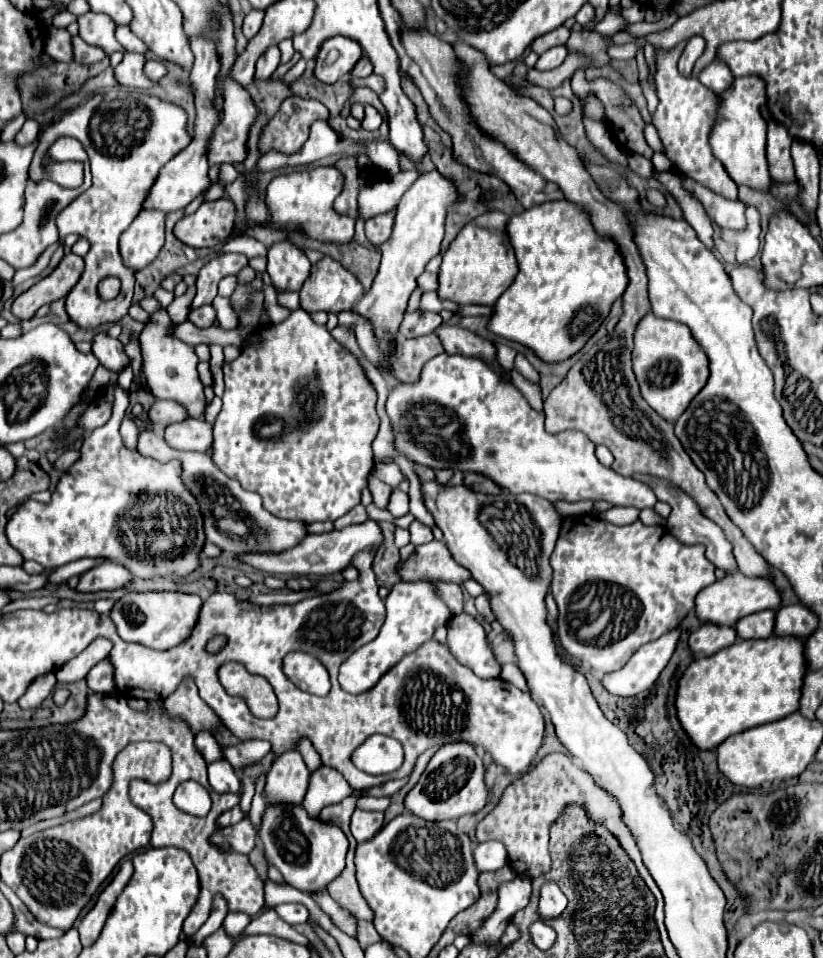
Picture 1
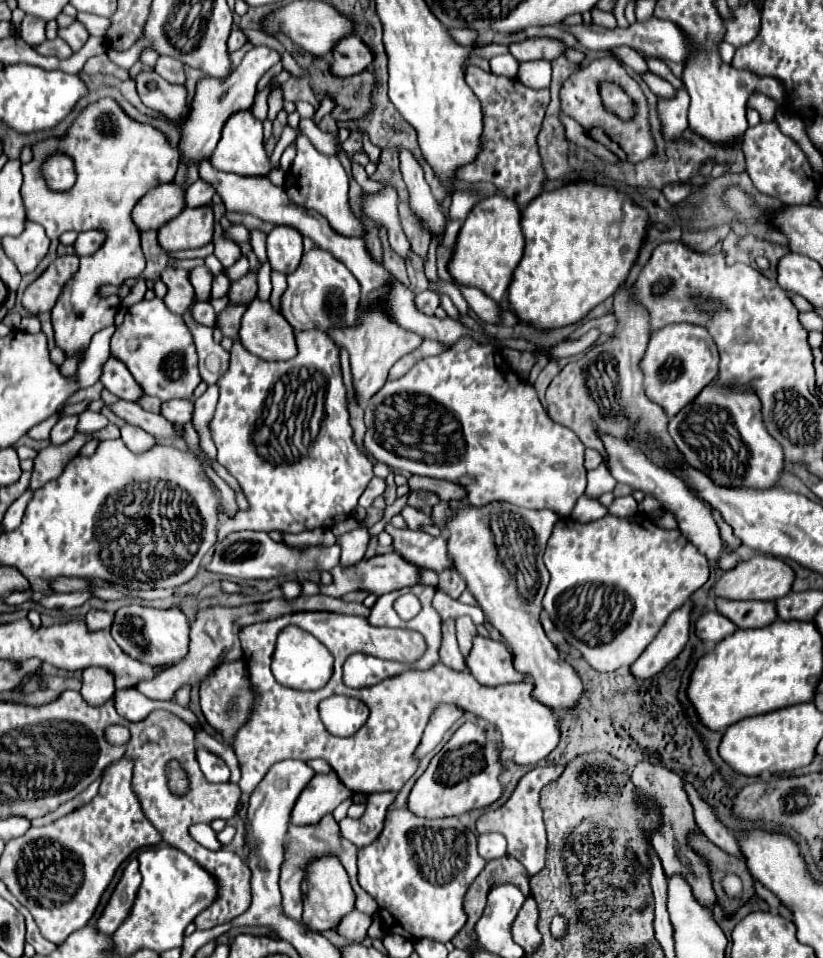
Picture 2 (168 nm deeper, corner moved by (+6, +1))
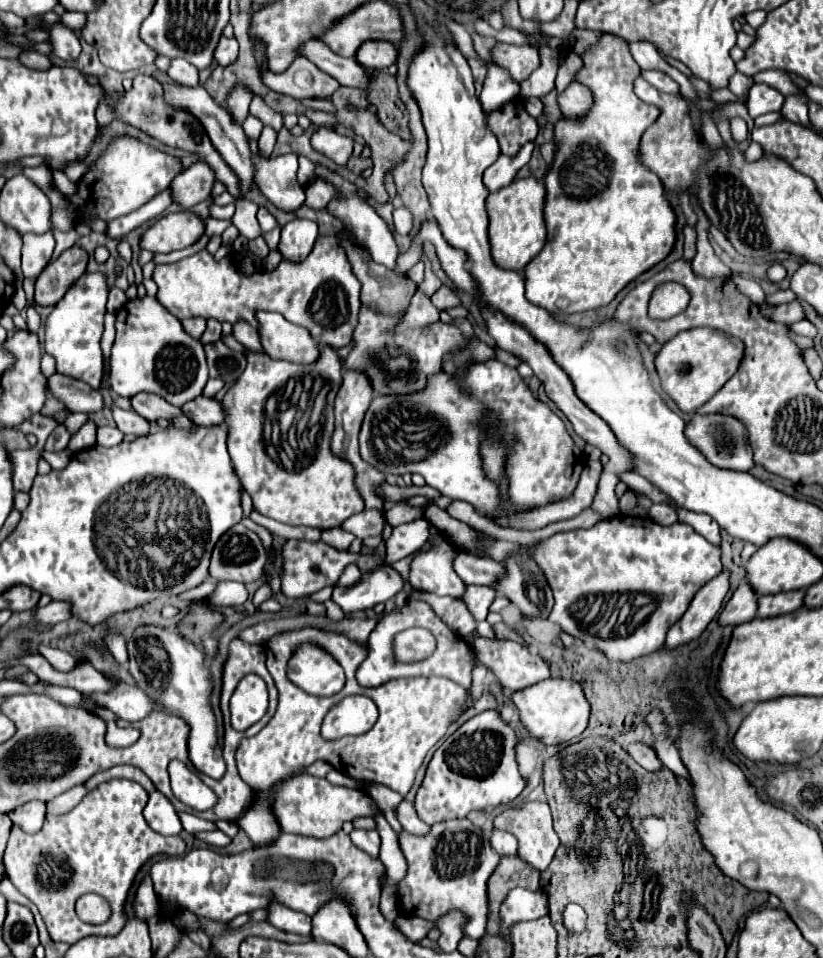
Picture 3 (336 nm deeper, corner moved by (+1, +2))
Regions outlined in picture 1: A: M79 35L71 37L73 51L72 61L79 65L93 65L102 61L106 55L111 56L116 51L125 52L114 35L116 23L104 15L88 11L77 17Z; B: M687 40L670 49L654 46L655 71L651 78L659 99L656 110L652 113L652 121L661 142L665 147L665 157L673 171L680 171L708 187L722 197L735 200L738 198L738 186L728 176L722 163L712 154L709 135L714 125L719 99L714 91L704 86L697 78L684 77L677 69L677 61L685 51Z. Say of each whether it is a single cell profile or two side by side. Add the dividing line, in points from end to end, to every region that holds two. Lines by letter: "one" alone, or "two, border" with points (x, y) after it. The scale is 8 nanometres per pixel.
A: two, border (78, 36), (89, 44), (97, 46), (105, 55)
B: one

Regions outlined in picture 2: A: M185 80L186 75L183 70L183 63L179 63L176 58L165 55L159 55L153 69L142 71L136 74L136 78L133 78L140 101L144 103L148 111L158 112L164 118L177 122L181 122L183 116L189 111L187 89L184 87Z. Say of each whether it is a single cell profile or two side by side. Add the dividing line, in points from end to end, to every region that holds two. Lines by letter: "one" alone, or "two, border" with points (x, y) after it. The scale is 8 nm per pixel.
A: two, border (152, 69), (166, 80), (183, 85)

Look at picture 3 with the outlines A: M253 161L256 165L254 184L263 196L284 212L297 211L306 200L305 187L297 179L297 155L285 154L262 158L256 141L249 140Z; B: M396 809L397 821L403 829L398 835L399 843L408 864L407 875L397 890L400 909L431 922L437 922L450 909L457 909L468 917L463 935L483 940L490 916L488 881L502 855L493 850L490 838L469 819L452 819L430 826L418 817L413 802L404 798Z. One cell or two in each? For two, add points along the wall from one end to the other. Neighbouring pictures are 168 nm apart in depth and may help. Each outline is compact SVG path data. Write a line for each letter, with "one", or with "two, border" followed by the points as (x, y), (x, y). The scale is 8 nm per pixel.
A: one
B: two, border (431, 826), (425, 835), (416, 835), (402, 831)

